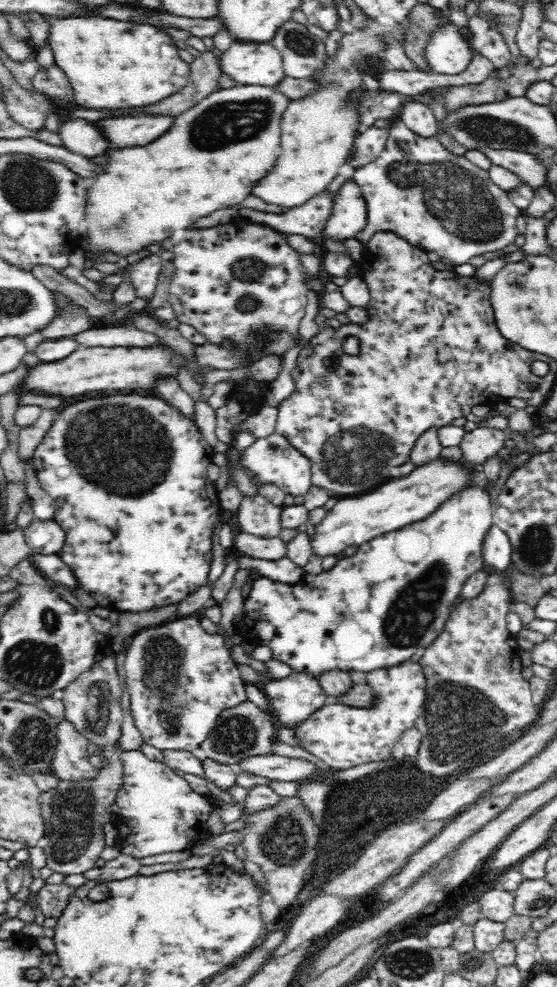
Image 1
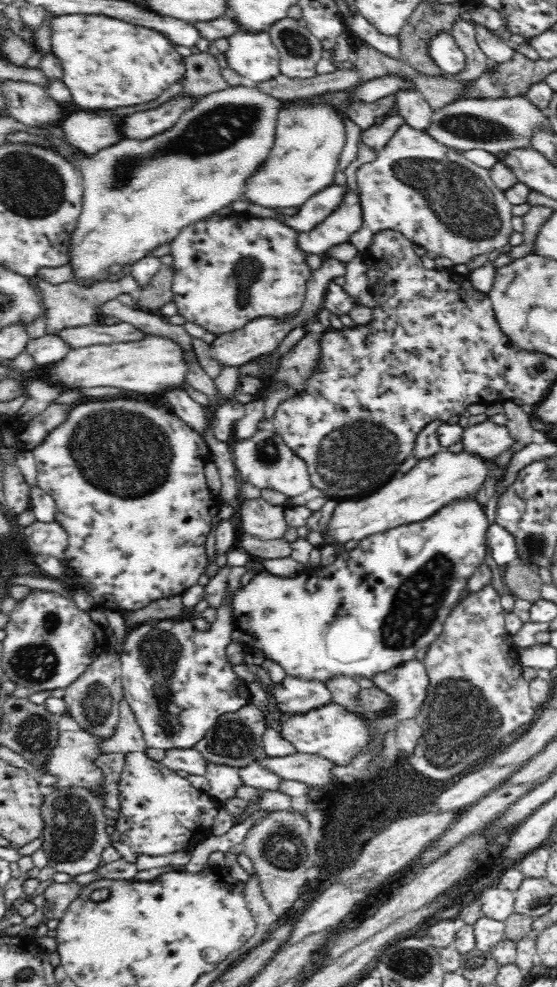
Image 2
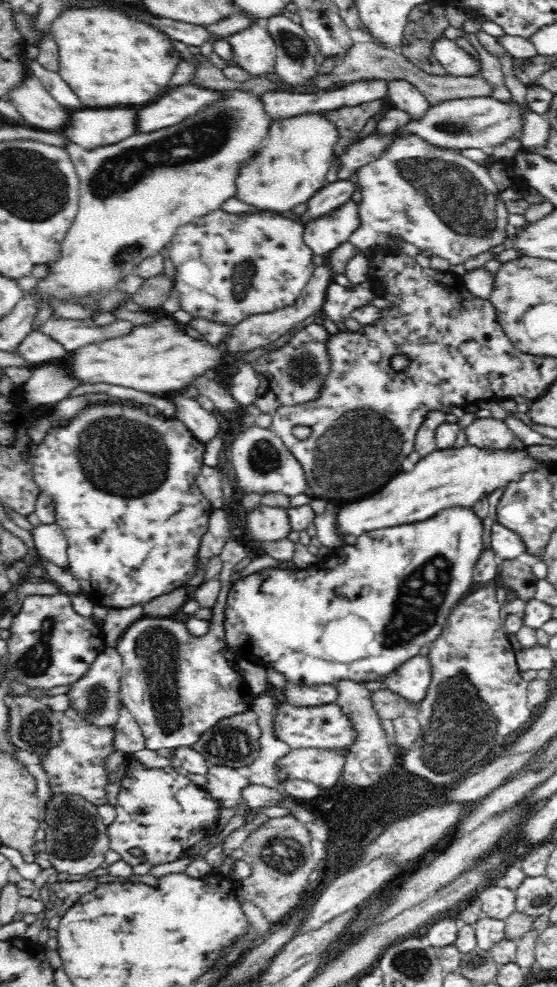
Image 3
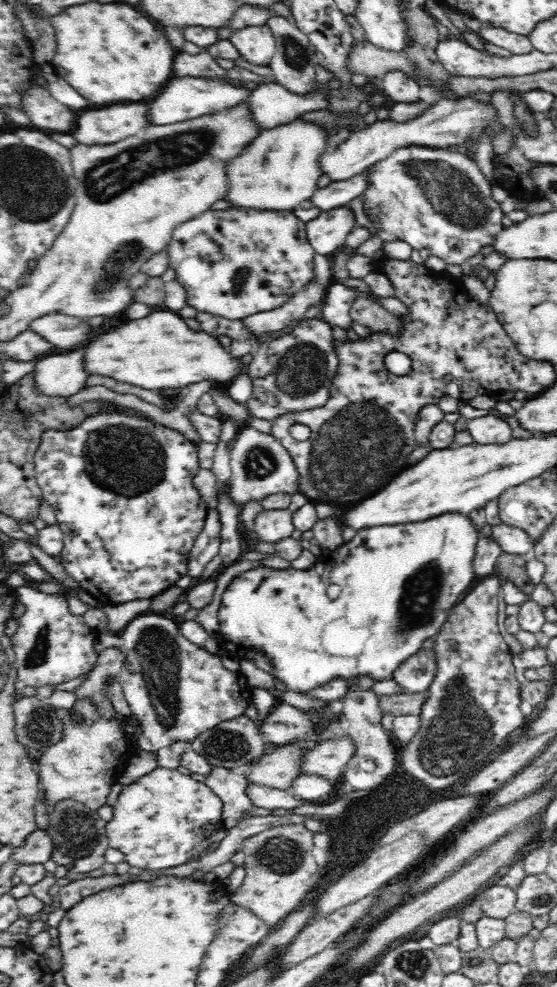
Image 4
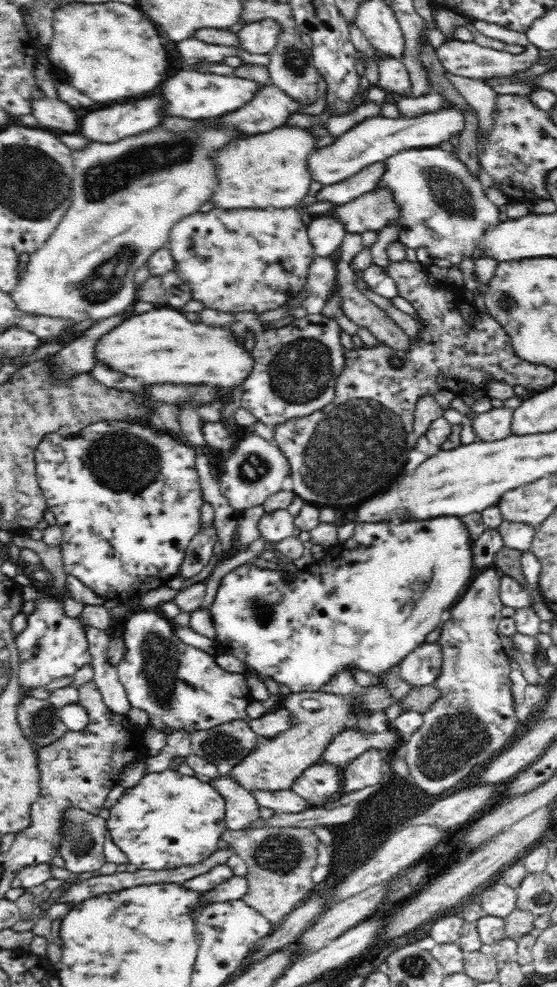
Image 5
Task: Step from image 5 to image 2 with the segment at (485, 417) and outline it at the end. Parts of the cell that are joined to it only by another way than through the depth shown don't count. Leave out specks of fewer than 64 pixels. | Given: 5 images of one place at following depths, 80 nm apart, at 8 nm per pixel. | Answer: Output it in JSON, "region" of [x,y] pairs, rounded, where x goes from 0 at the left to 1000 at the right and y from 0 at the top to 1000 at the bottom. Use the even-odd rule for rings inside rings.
{"region":[[[874,425],[831,434],[828,447],[837,457],[847,457],[869,465],[887,465],[905,456],[923,452],[923,445],[908,431]]]}

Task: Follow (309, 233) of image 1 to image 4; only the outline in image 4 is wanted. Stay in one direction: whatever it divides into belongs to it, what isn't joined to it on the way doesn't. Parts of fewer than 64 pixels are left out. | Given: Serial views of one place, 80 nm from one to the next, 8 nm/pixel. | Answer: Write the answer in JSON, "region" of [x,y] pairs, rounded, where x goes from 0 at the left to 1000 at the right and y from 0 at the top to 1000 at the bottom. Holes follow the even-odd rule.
{"region":[[[661,172],[607,184],[592,184],[580,190],[569,190],[558,201],[560,206],[578,214],[623,210],[636,201],[652,198],[664,188]]]}

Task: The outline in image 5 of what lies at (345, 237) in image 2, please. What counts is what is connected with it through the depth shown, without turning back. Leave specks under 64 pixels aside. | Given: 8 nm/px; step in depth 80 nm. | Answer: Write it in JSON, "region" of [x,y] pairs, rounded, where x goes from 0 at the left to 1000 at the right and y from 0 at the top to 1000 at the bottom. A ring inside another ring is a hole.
{"region":[[[592,219],[564,220],[551,230],[553,242],[567,260],[603,260],[623,237]]]}

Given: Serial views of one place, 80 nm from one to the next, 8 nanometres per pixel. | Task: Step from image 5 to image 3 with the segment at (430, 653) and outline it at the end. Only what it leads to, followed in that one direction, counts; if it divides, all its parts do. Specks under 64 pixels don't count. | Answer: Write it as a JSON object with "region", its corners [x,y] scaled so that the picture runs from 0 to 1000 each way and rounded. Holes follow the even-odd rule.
{"region":[[[743,664],[686,690],[697,694],[700,700],[752,713],[765,705],[774,687],[772,666]]]}

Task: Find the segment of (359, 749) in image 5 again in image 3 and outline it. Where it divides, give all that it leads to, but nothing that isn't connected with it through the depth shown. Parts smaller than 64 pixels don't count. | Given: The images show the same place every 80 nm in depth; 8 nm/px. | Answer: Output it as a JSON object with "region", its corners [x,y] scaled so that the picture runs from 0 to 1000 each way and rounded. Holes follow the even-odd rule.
{"region":[[[531,758],[501,768],[496,775],[506,776],[519,789],[557,790],[592,800],[614,790],[625,763],[623,758]]]}

